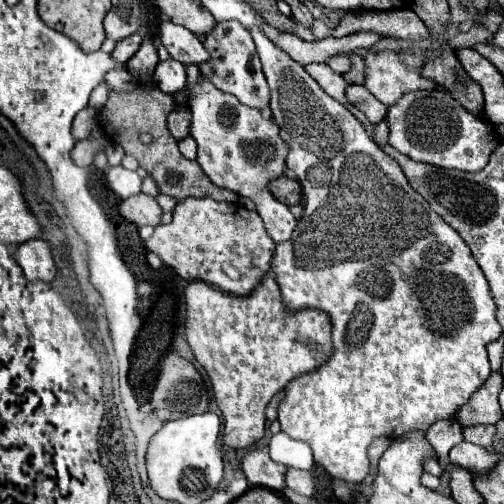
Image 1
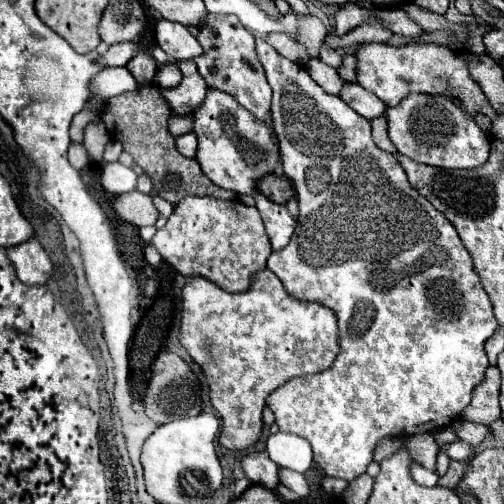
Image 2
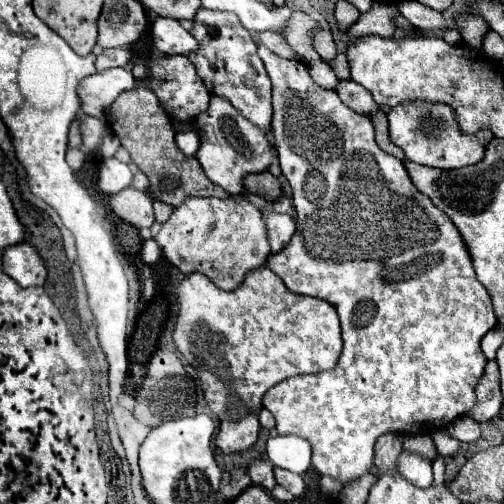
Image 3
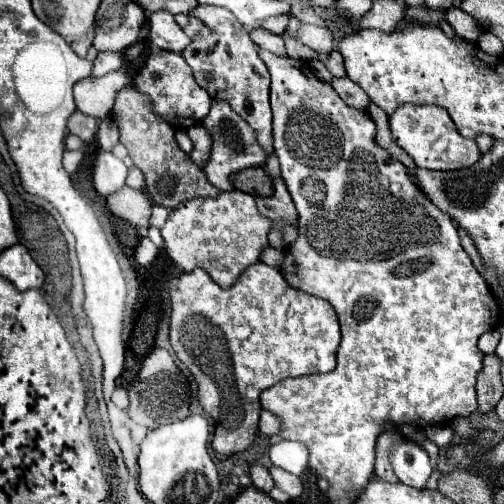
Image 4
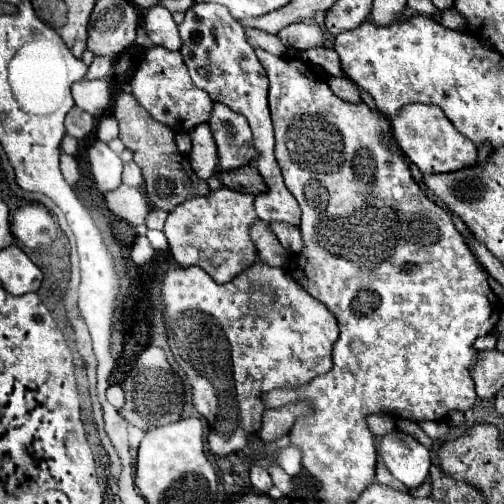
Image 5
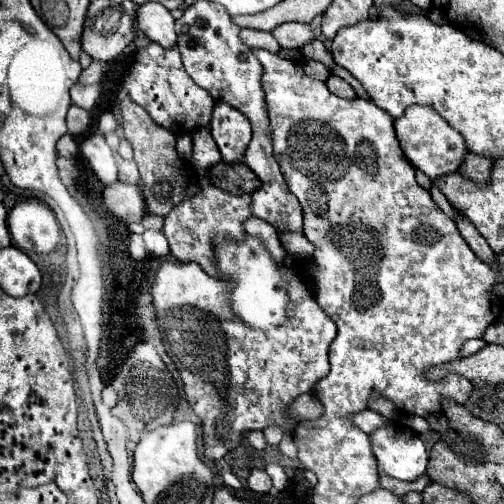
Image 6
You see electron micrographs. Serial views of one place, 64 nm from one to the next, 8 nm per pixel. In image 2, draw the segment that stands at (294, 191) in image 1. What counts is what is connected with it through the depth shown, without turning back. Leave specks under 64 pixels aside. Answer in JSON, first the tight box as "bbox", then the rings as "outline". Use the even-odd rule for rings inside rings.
{"bbox":[258,174,294,204],"outline":[[[276,174],[264,176],[264,178],[258,182],[258,190],[260,190],[264,196],[268,196],[270,200],[278,202],[278,204],[284,204],[284,202],[288,202],[290,198],[294,198],[292,182],[290,182],[286,176],[276,176]]]}

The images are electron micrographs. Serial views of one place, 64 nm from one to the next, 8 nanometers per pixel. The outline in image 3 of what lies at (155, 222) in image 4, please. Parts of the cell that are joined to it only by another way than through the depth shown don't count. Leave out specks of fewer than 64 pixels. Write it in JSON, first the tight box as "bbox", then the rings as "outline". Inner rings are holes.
{"bbox":[154,200,172,222],"outline":[[[154,200],[154,214],[156,214],[156,220],[158,222],[166,222],[172,214],[172,206],[160,202],[160,200]]]}

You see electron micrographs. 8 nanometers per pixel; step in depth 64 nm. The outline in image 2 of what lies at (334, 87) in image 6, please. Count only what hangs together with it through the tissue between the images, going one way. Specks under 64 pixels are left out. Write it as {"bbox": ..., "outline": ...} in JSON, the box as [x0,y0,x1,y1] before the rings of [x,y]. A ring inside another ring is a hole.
{"bbox":[340,82,386,120],"outline":[[[346,82],[342,92],[340,92],[340,98],[352,108],[356,110],[360,116],[364,116],[366,120],[374,120],[374,118],[380,118],[384,112],[386,112],[386,106],[382,104],[380,98],[376,98],[374,94],[370,94],[368,90],[364,90],[360,84],[352,84],[352,82]]]}

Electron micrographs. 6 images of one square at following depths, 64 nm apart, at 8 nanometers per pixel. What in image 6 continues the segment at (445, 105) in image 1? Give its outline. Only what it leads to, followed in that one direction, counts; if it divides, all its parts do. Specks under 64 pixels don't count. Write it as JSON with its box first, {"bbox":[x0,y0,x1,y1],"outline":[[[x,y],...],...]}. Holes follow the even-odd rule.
{"bbox":[394,104,468,180],"outline":[[[420,104],[408,106],[406,112],[394,120],[394,128],[406,158],[412,162],[414,168],[422,170],[430,180],[456,172],[464,162],[464,156],[468,154],[468,146],[460,136],[460,132],[456,132],[444,118],[440,118],[434,108]]]}

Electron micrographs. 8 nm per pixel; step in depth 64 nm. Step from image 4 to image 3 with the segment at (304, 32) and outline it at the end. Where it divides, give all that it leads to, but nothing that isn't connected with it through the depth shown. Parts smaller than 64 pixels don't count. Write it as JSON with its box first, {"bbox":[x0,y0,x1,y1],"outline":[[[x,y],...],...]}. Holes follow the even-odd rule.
{"bbox":[314,30,336,62],"outline":[[[318,30],[316,32],[316,38],[314,38],[314,48],[316,52],[320,54],[320,58],[324,62],[332,62],[336,60],[336,46],[334,46],[334,40],[332,40],[332,34],[330,30]]]}

